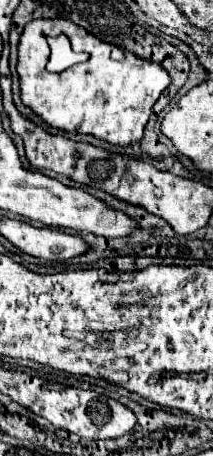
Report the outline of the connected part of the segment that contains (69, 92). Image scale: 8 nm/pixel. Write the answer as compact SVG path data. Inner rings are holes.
M69 19L29 21L19 41L17 73L21 79L21 101L55 129L89 133L113 145L129 145L133 141L141 141L143 129L151 115L151 107L155 105L159 95L171 85L169 73L159 63L141 59L135 53L127 53L125 61L113 61L109 57L109 43L89 43L87 39L95 39L95 35L87 33L83 27L75 25ZM59 33L65 33L73 41L75 52L89 53L91 59L87 63L73 65L63 73L47 73L50 48L45 37ZM79 37L83 37L81 45Z

